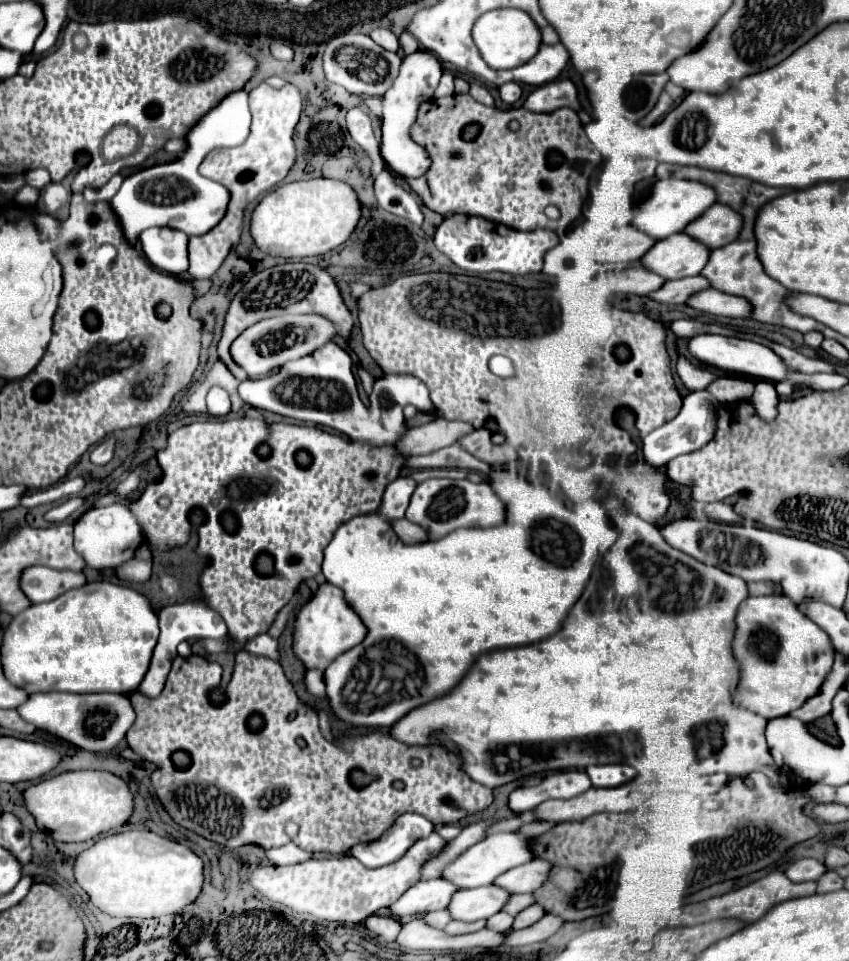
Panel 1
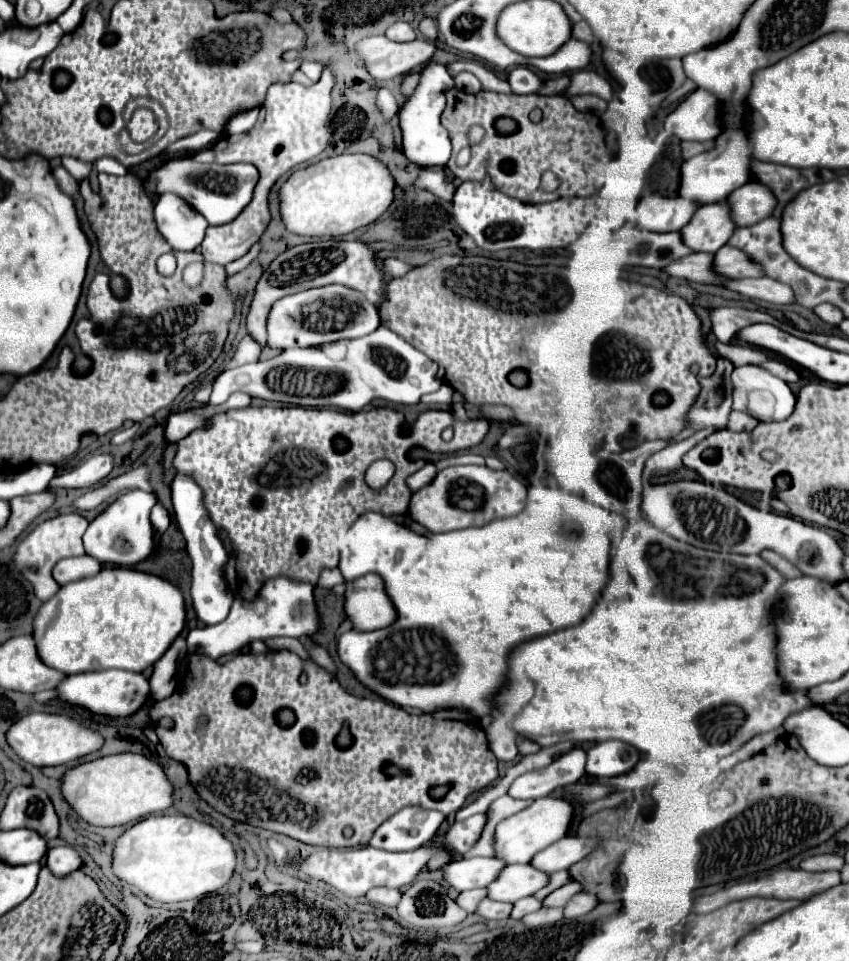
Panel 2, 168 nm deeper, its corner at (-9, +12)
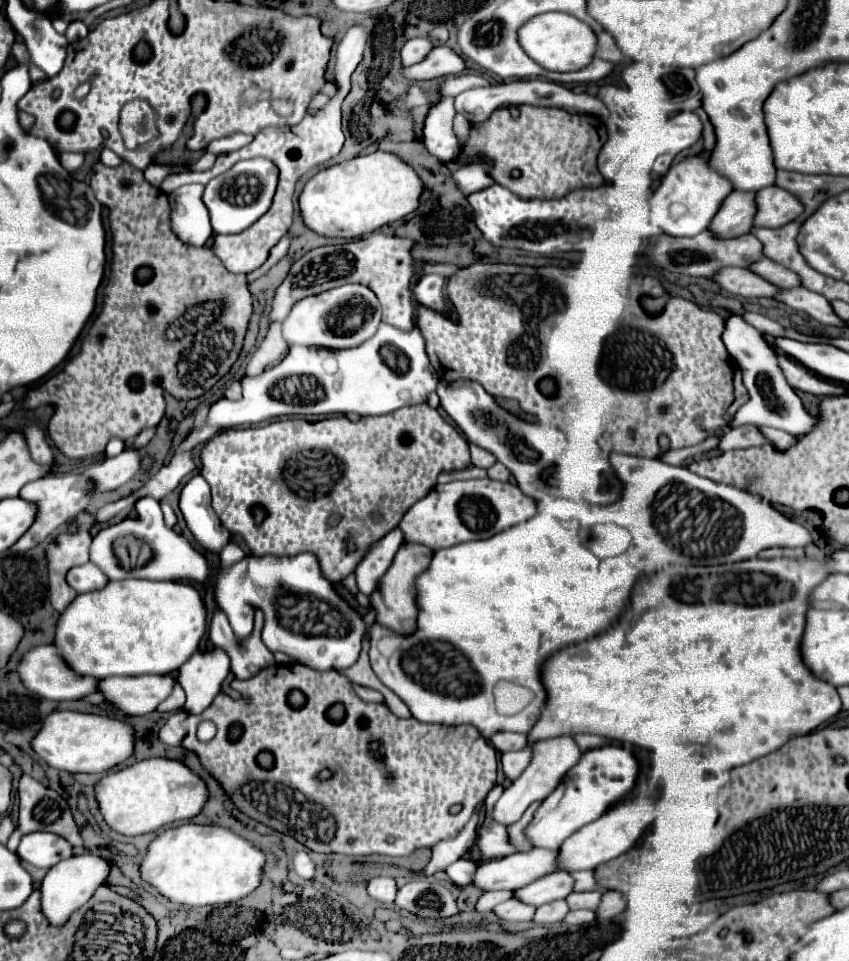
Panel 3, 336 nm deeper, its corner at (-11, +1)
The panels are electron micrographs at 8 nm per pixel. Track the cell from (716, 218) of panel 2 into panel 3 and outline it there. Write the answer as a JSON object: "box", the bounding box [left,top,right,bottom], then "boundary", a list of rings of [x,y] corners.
{"box":[709,192,755,240],"boundary":[[[731,192],[725,200],[719,212],[713,216],[709,230],[719,240],[739,238],[747,234],[753,228],[753,216],[755,216],[755,194],[747,192]]]}

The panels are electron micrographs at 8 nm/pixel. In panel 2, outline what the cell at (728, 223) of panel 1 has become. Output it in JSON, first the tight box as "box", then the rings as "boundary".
{"box":[729,181,777,227],"boundary":[[[749,181],[729,195],[729,203],[733,209],[735,225],[747,227],[759,223],[761,219],[767,219],[773,213],[777,199],[767,185],[759,181]]]}

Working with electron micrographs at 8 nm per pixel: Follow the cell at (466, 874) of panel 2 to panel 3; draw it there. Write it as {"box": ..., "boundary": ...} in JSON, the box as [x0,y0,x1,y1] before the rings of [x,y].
{"box":[473,850,557,890],"boundary":[[[529,850],[523,854],[511,854],[499,860],[489,860],[479,864],[473,886],[489,890],[517,890],[527,886],[535,878],[541,878],[555,870],[557,852],[551,850]]]}

